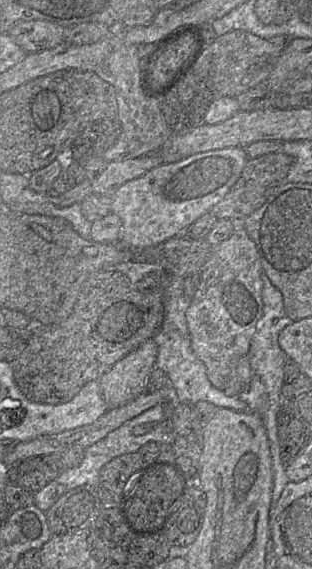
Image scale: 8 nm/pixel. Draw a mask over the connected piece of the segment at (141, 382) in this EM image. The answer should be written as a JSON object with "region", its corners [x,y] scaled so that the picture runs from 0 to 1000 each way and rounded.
{"region":[[[478,596],[321,663],[324,692],[346,721],[391,714],[465,689],[468,670],[497,645],[503,620],[503,605],[494,596]]]}

